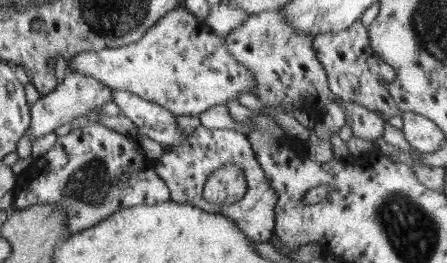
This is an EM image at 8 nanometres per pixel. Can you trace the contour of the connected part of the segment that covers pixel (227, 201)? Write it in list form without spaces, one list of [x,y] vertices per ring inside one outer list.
[[[240,163],[224,164],[208,177],[204,184],[203,196],[206,202],[230,206],[240,202],[248,190],[244,179],[244,168]]]

